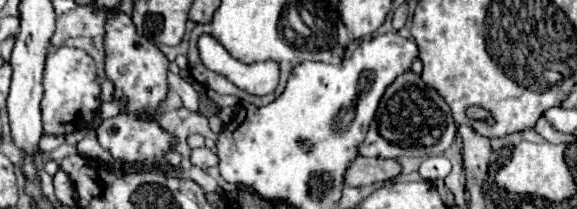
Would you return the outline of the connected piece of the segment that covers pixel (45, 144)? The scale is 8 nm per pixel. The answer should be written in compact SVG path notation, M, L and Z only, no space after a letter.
M43 136L41 142L39 142L39 148L41 148L43 152L51 154L51 152L53 152L57 146L61 146L63 142L65 142L63 136Z

